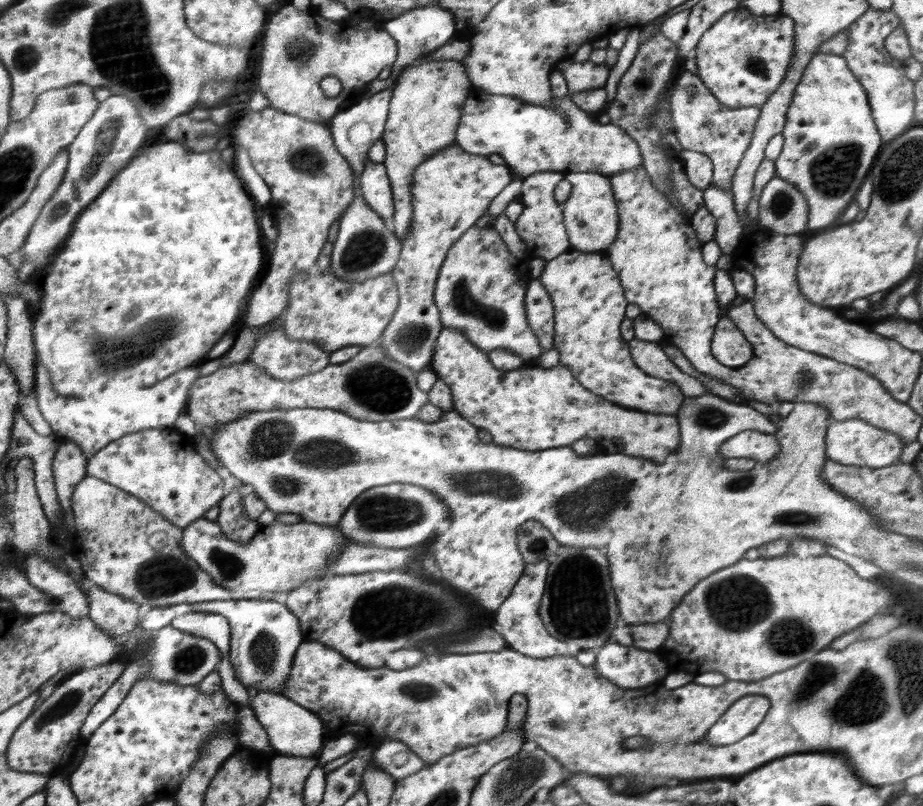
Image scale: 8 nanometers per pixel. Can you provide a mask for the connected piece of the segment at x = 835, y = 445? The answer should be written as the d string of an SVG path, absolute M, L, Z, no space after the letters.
M859 418L830 422L825 443L825 456L828 459L843 465L870 468L882 468L898 463L905 447L897 434L873 427Z

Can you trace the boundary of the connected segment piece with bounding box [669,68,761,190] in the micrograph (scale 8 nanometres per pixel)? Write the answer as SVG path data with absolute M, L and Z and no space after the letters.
M688 68L676 75L670 88L669 109L675 126L675 136L681 148L701 152L713 164L711 184L724 190L731 190L735 170L752 141L752 134L761 113L761 108L728 108L708 90L708 87Z

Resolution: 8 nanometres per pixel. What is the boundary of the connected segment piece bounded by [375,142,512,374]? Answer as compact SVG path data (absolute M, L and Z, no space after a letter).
M456 142L434 152L414 169L412 224L408 236L401 241L396 266L390 272L396 282L398 308L375 344L383 348L388 358L411 368L415 374L430 367L438 335L443 329L434 291L446 253L511 182L509 171L505 165L493 164L485 156L464 152Z

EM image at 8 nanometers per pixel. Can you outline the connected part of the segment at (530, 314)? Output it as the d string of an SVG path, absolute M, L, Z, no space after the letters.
M531 280L525 294L528 326L534 331L543 351L554 348L554 307L548 291L540 280Z

